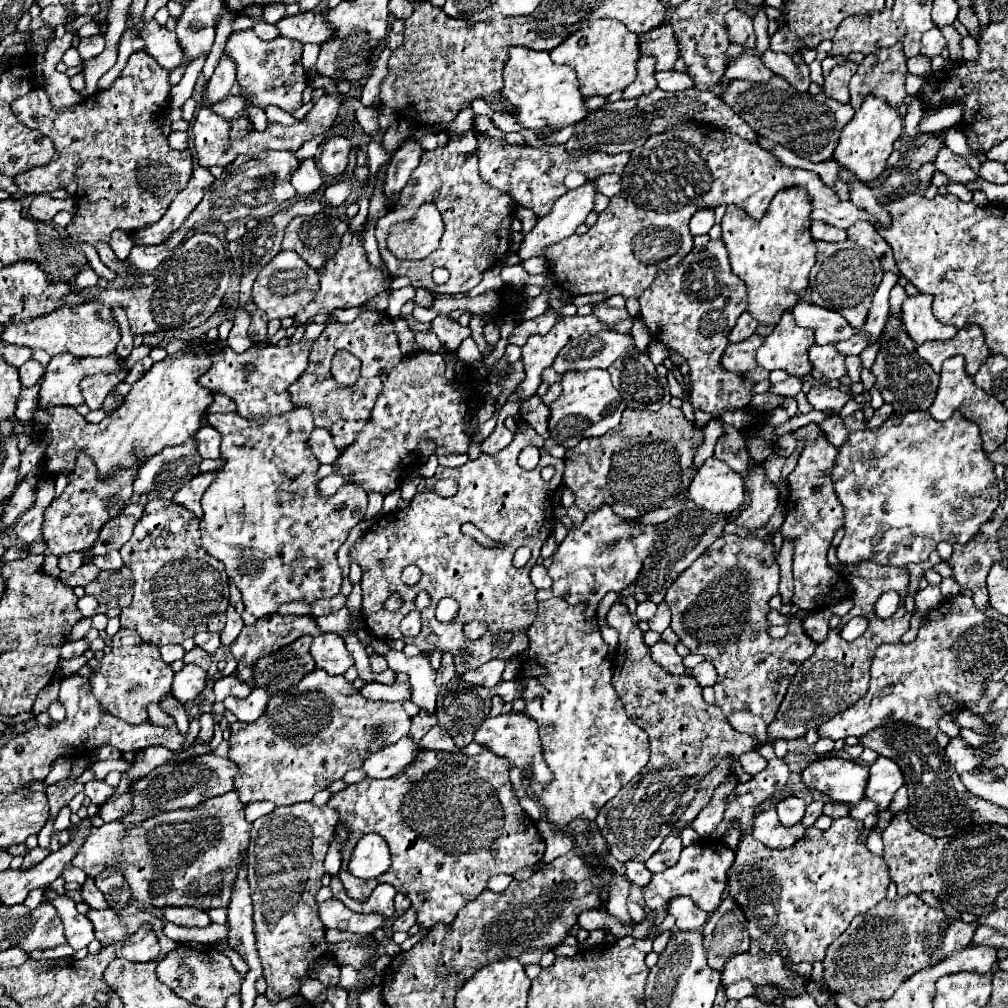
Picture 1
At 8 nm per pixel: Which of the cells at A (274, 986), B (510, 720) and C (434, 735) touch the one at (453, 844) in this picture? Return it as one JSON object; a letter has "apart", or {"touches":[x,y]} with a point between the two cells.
{"A":{"touches":[336,811]},"B":{"touches":[498,756]},"C":{"touches":[444,751]}}

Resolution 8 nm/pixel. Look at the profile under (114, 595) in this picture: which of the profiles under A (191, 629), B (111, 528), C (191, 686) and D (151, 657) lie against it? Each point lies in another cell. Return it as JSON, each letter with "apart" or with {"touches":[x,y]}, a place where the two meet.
{"A":{"touches":[133,585]},"B":"apart","C":"apart","D":"apart"}

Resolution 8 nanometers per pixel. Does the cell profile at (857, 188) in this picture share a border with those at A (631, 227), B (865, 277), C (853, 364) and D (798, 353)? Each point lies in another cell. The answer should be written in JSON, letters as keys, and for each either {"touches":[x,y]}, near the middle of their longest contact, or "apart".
{"A":{"touches":[863,209]},"B":"apart","C":"apart","D":"apart"}

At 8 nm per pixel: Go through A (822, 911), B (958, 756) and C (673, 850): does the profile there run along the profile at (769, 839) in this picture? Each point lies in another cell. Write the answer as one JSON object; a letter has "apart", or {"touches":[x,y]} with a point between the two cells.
{"A":{"touches":[773,847]},"B":"apart","C":"apart"}

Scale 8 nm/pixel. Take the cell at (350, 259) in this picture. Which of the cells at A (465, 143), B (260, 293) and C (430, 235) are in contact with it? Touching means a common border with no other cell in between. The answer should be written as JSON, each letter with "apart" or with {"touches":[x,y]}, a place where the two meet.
{"A":{"touches":[389,272]},"B":{"touches":[313,293]},"C":"apart"}

